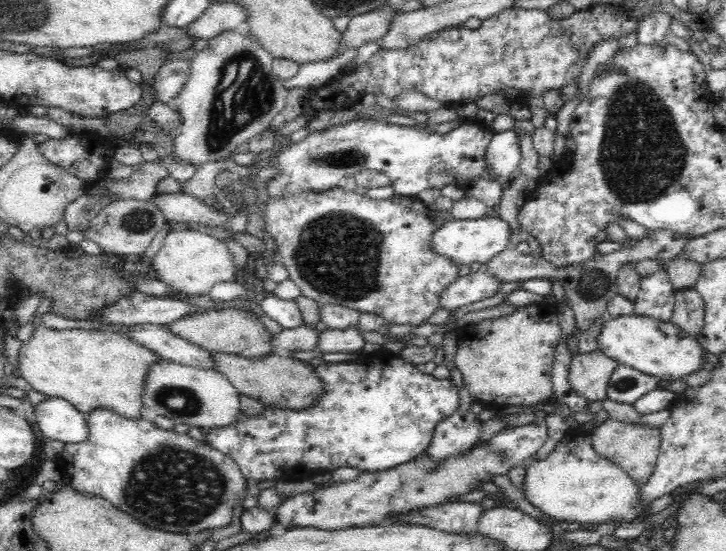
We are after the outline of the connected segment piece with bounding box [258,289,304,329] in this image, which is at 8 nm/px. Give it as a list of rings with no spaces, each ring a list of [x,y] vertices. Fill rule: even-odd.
[[[258,292],[261,308],[272,320],[275,320],[284,329],[294,329],[303,325],[301,312],[296,303],[291,300],[279,298],[273,292]]]

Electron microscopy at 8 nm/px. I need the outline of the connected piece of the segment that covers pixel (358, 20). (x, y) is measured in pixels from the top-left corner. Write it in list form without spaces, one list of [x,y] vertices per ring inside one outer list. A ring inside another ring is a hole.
[[[380,7],[352,17],[346,29],[341,32],[342,47],[357,49],[368,42],[378,41],[385,33],[388,21],[396,13],[391,8]]]

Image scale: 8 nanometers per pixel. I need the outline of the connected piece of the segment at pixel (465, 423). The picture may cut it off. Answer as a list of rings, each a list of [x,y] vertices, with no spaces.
[[[454,367],[448,374],[454,384],[459,398],[459,407],[454,414],[437,422],[433,428],[433,436],[429,440],[428,458],[446,460],[452,455],[469,450],[479,436],[480,426],[474,420],[469,406],[475,399],[464,388],[464,379]]]

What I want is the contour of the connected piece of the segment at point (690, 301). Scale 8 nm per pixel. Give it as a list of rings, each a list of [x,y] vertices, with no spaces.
[[[696,287],[675,293],[675,306],[670,320],[684,335],[697,339],[705,326],[705,302]]]

